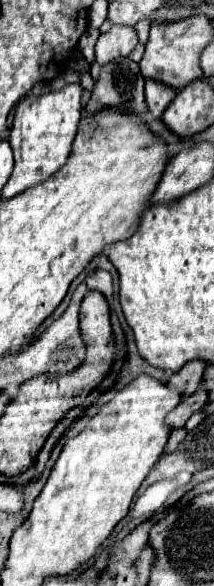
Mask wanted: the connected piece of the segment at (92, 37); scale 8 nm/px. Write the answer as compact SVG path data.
M87 30L87 34L83 34L83 36L81 36L81 40L79 40L81 52L83 52L85 62L87 62L89 66L91 66L91 62L95 60L95 56L93 56L93 48L95 48L97 38L99 38L99 30Z

